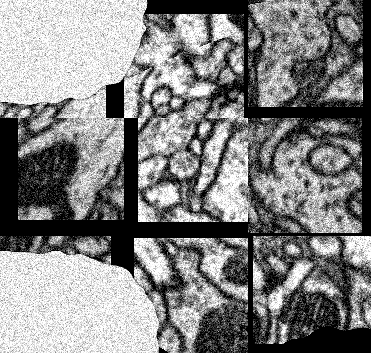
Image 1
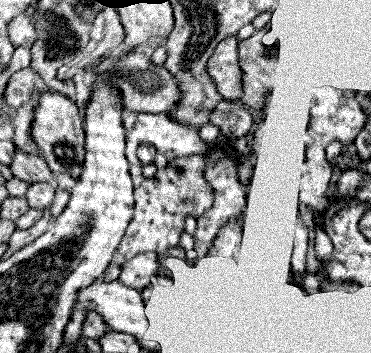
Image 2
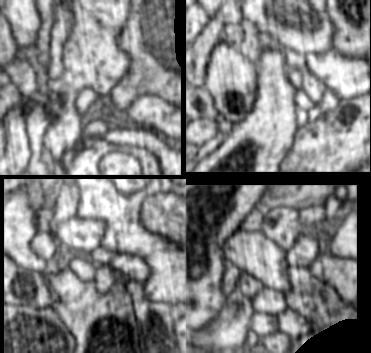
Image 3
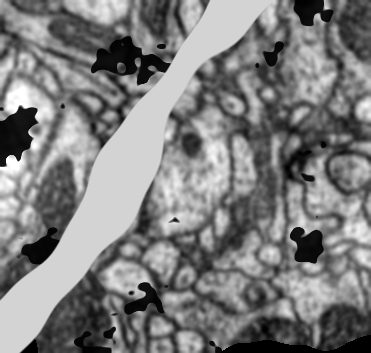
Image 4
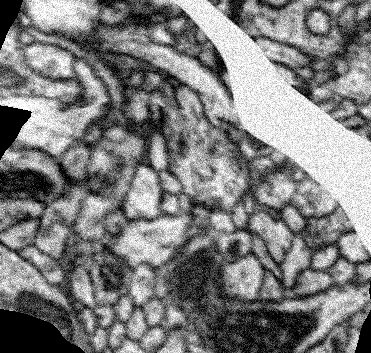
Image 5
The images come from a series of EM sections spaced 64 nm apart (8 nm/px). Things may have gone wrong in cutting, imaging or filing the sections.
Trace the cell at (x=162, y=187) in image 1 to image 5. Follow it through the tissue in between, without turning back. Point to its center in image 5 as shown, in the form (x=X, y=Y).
(x=292, y=217)

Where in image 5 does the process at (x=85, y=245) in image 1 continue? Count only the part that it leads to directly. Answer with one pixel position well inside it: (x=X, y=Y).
(x=325, y=258)

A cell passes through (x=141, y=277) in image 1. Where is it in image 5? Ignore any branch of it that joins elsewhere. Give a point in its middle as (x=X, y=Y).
(x=355, y=246)

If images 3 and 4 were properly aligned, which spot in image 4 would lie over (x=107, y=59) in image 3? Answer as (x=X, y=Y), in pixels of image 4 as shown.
(x=312, y=62)

